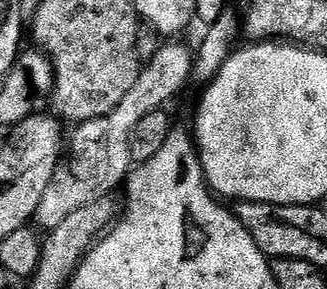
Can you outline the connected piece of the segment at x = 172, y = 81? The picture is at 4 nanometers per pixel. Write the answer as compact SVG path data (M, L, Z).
M182 42L163 43L156 58L141 65L136 86L132 86L132 90L124 94L120 106L116 106L112 114L104 114L104 118L92 118L73 129L74 137L71 140L69 137L68 140L68 159L64 166L59 167L52 182L48 182L48 190L44 190L44 198L40 198L40 206L34 215L33 223L39 229L49 230L60 226L60 222L64 222L68 214L80 210L80 206L88 206L88 202L96 202L102 196L117 193L117 188L119 191L123 187L126 177L132 171L132 130L136 130L140 118L159 111L173 96L181 94L186 83L191 83L194 74L194 52L178 43Z

